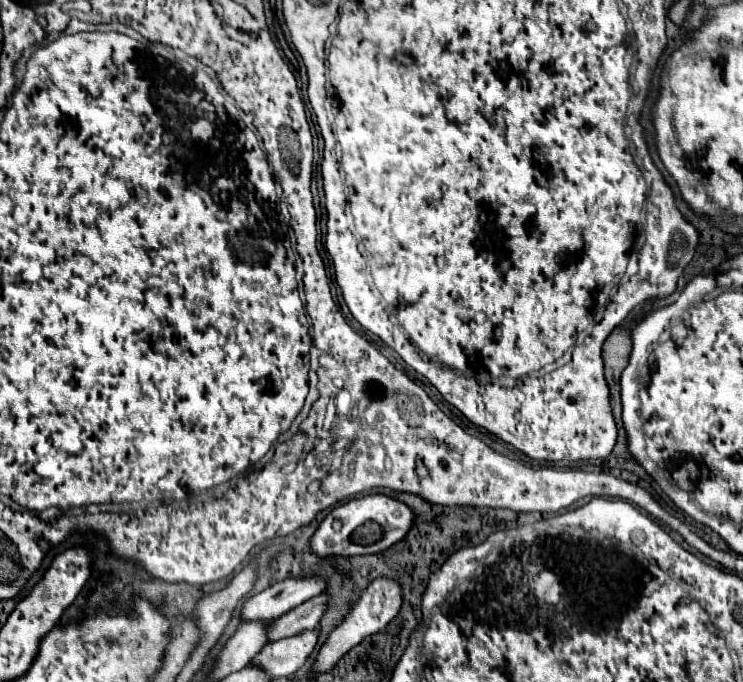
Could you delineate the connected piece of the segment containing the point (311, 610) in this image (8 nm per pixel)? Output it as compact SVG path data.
M320 594L316 598L310 598L306 602L302 602L300 606L292 608L290 612L286 612L284 616L280 616L268 630L268 638L280 640L280 638L288 638L294 636L298 632L304 632L304 628L316 628L320 618L324 616L328 606L328 596Z

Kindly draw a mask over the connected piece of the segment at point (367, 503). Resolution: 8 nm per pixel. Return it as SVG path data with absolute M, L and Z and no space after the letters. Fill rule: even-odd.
M370 494L370 496L362 496L362 498L352 498L344 504L340 504L338 508L334 508L324 522L320 524L320 528L316 530L316 534L310 540L310 548L316 556L324 558L324 556L356 556L356 554L376 554L376 552L384 552L390 546L394 546L396 542L400 542L410 526L414 524L414 510L404 506L402 502L398 502L392 496L386 494ZM340 518L344 522L342 530L332 530L332 522Z

